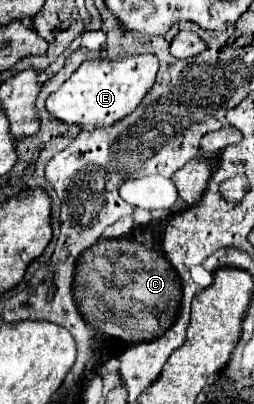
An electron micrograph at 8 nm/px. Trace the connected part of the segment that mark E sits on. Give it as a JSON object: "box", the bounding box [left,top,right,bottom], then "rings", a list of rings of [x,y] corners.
{"box":[47,55,159,129],"rings":[[[127,55],[121,59],[91,59],[47,97],[47,111],[61,121],[77,123],[83,129],[107,127],[129,115],[153,87],[159,61],[155,55]]]}

